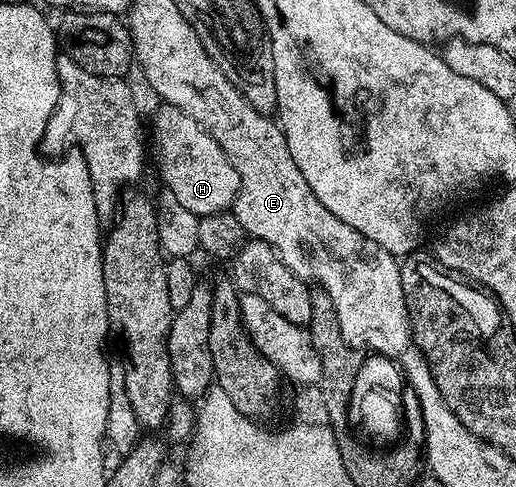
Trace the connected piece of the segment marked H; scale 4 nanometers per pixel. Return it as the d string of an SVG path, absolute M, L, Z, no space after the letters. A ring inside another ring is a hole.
M168 104L158 107L157 115L153 118L151 154L157 157L157 170L165 180L164 189L170 190L183 208L199 216L226 213L241 187L241 177L233 162L190 114Z

